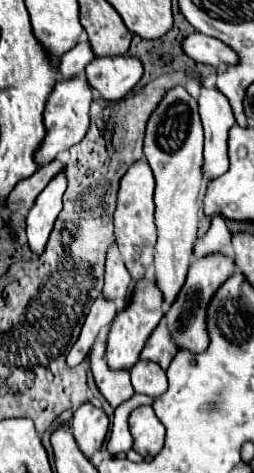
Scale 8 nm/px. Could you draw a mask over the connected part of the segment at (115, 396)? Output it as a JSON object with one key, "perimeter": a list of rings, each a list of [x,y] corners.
{"perimeter":[[[102,329],[98,335],[100,342],[95,342],[90,351],[90,370],[96,379],[100,393],[108,399],[112,407],[118,407],[122,401],[132,397],[132,383],[126,369],[108,367],[103,351],[106,349],[106,335],[108,335],[108,329]]]}

